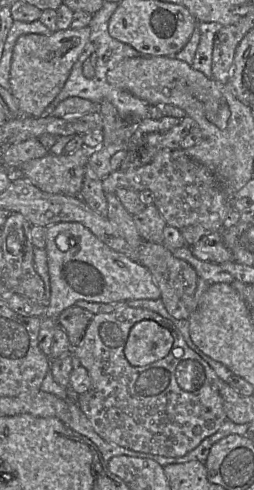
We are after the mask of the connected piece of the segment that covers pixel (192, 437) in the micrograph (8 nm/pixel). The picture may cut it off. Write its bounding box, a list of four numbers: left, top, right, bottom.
[73,307,227,457]

